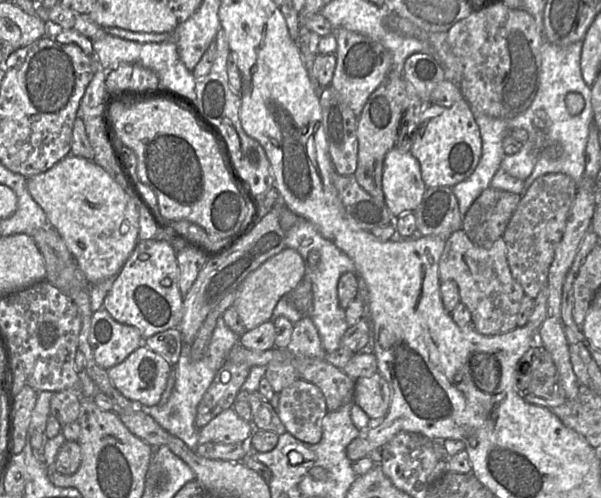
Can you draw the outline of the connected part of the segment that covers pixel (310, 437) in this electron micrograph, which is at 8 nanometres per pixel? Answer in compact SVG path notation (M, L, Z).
M298 379L278 394L278 401L277 415L286 432L301 442L317 444L328 412L321 389Z

